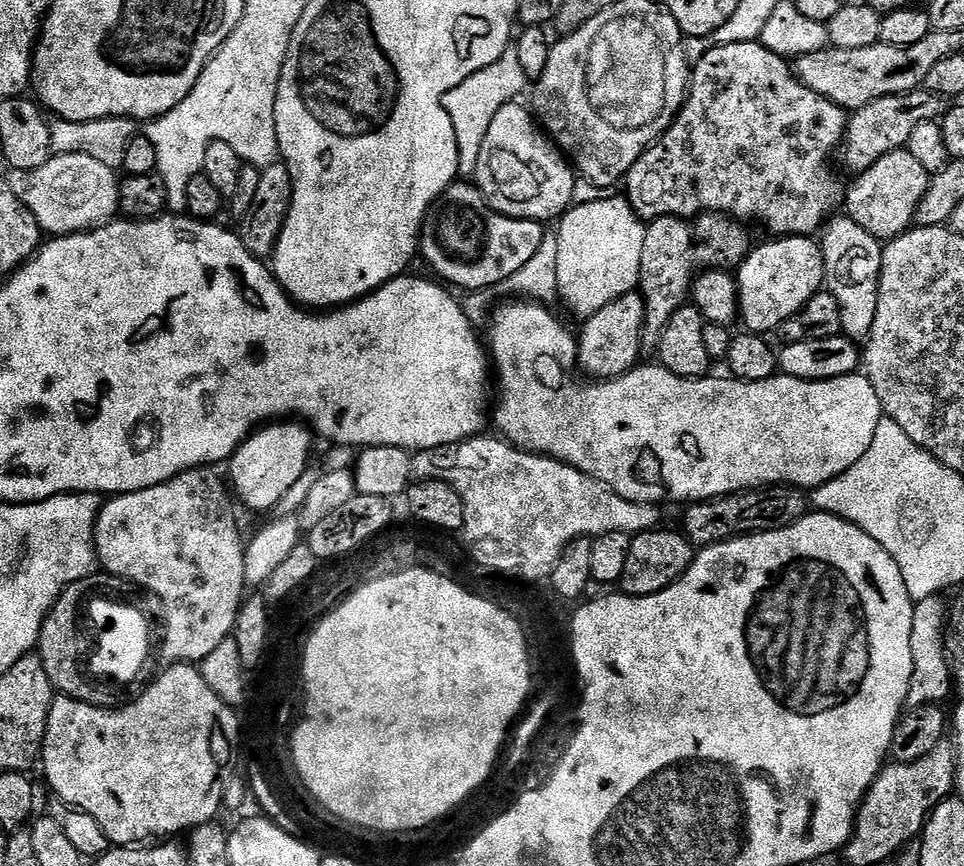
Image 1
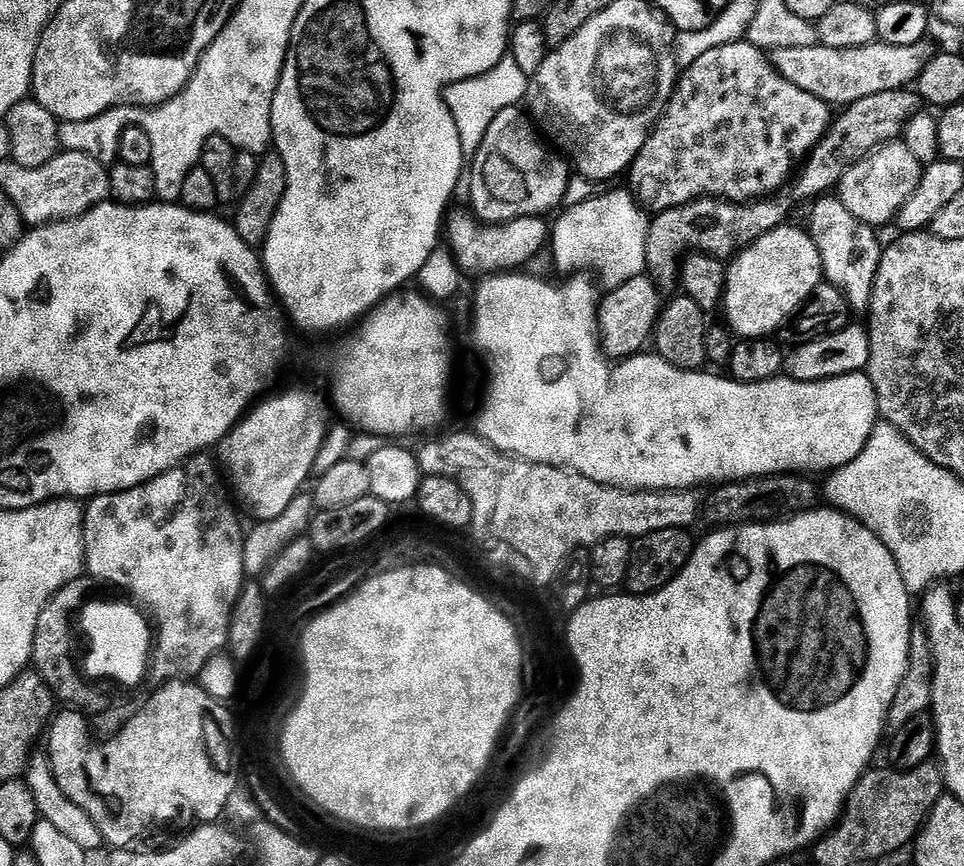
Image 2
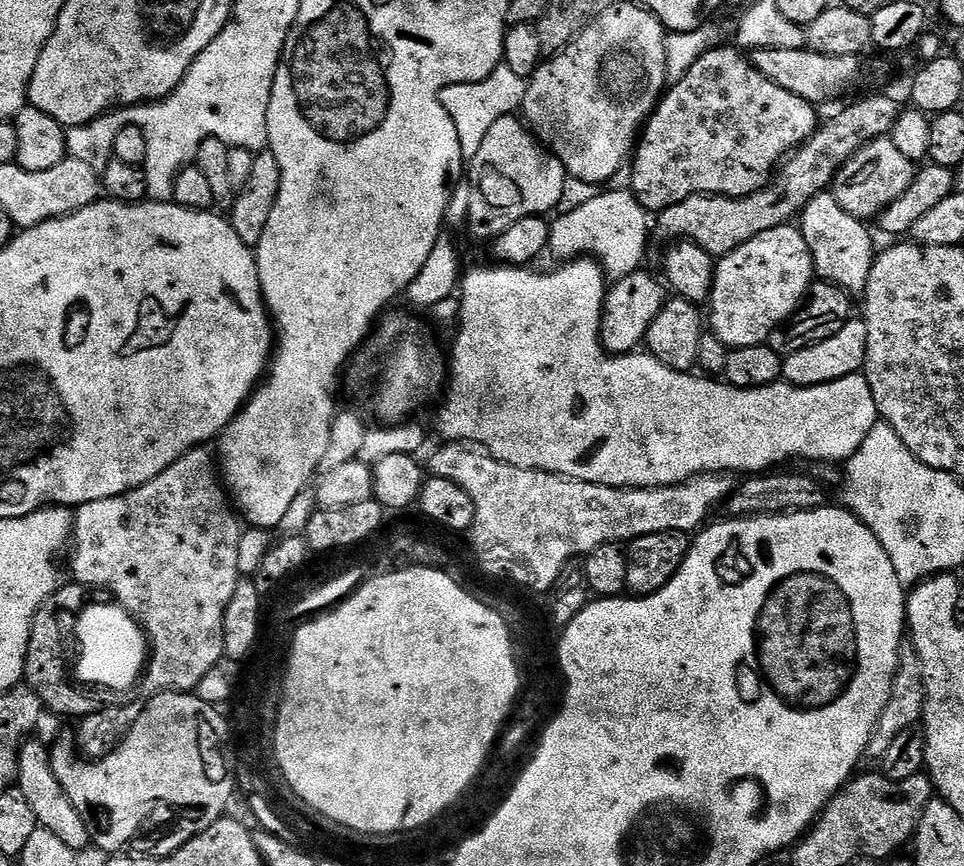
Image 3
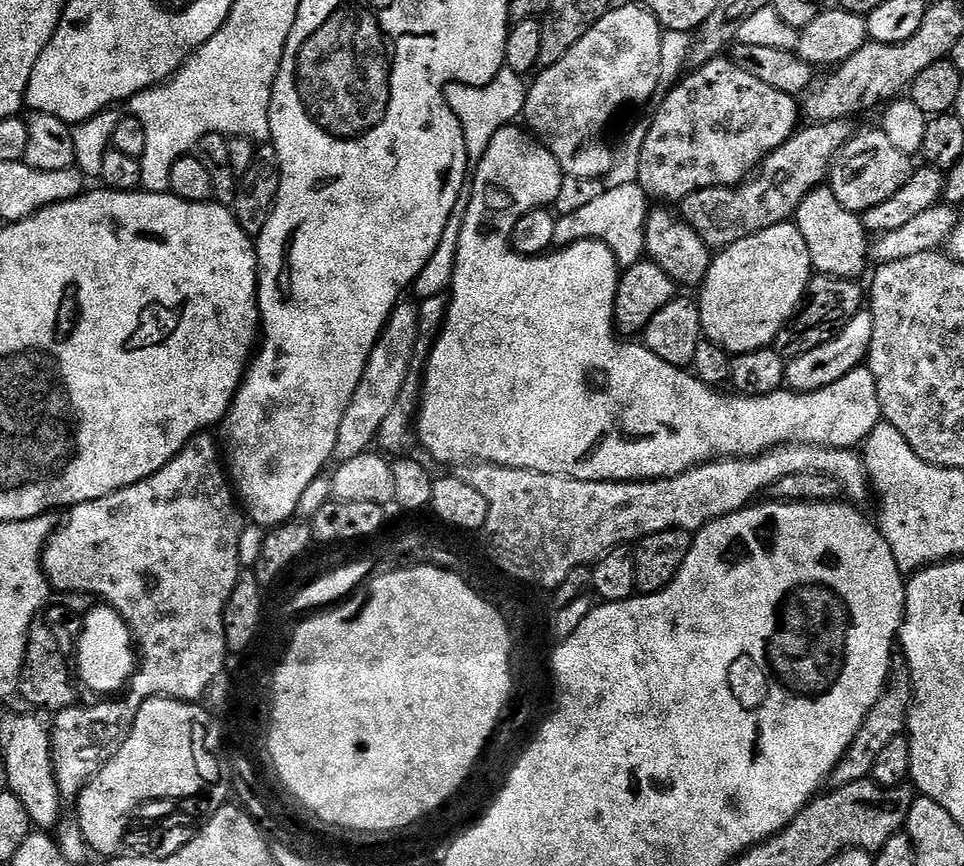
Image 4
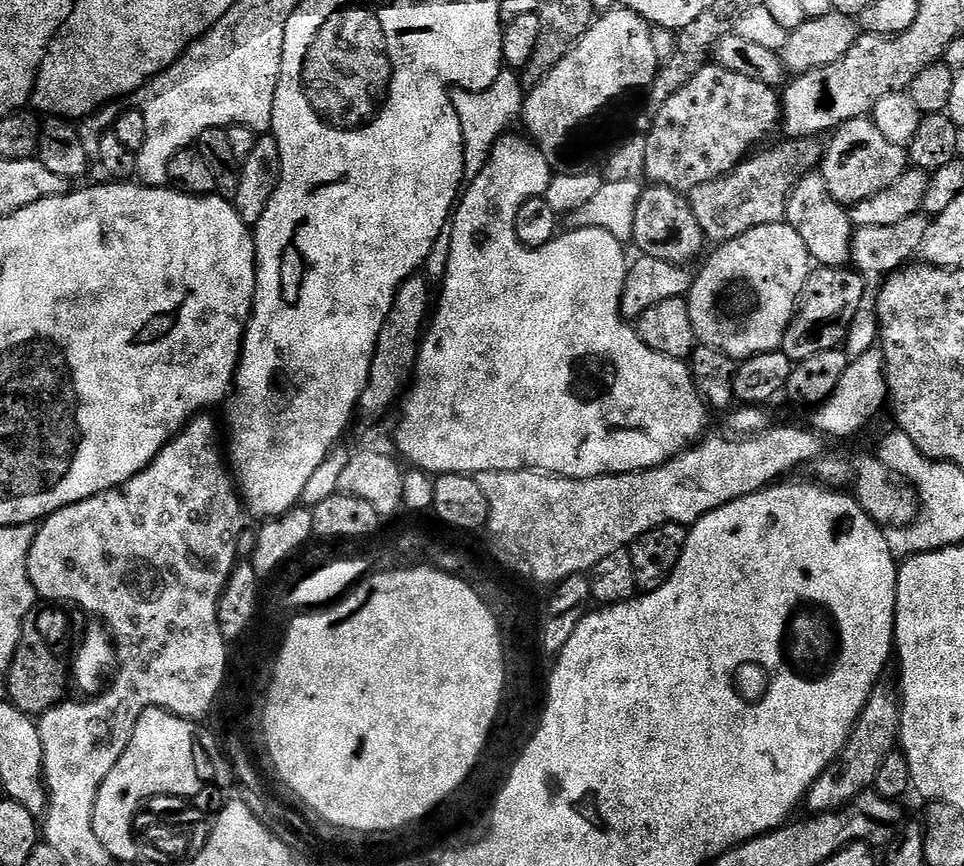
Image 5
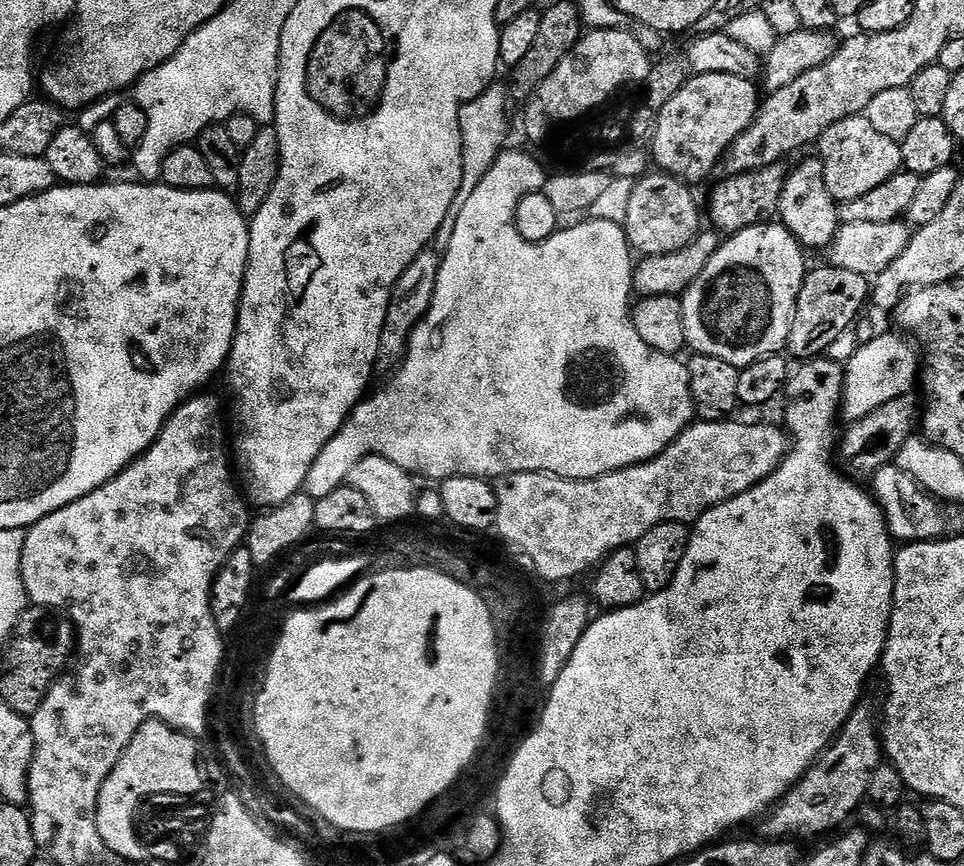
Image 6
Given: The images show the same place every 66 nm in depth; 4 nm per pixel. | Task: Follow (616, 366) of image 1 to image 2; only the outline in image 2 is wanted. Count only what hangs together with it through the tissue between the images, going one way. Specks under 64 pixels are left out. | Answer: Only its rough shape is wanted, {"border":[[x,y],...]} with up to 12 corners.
{"border":[[647,275],[605,291],[599,350],[609,361],[649,347],[662,307]]}

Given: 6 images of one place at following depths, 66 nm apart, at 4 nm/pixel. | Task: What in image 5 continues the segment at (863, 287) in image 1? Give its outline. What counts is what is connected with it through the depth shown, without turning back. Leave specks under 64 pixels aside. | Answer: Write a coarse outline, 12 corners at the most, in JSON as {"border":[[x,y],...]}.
{"border":[[812,172],[792,187],[786,222],[817,265],[851,261],[848,208]]}

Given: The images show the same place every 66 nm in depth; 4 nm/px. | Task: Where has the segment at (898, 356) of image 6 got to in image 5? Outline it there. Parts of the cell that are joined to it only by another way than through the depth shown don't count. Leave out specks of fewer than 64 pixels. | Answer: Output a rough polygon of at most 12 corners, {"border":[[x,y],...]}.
{"border":[[884,354],[849,363],[813,411],[825,437],[862,431],[885,407]]}

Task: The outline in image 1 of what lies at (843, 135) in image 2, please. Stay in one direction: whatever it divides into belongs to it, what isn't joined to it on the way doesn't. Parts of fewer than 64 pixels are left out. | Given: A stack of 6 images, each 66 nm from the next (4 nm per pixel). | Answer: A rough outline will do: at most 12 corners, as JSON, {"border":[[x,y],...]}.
{"border":[[917,90],[849,115],[838,160],[851,174],[907,149],[946,111]]}

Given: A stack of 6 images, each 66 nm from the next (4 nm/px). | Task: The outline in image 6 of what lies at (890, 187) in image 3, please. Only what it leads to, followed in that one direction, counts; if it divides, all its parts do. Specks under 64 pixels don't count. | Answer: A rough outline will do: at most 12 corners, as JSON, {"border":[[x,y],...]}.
{"border":[[867,115],[818,141],[826,190],[840,204],[901,171],[899,143]]}

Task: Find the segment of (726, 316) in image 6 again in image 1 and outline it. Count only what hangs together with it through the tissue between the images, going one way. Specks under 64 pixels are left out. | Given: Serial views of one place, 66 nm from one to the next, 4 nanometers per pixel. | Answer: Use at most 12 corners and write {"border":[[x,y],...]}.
{"border":[[812,236],[753,247],[738,316],[772,334],[825,287]]}

